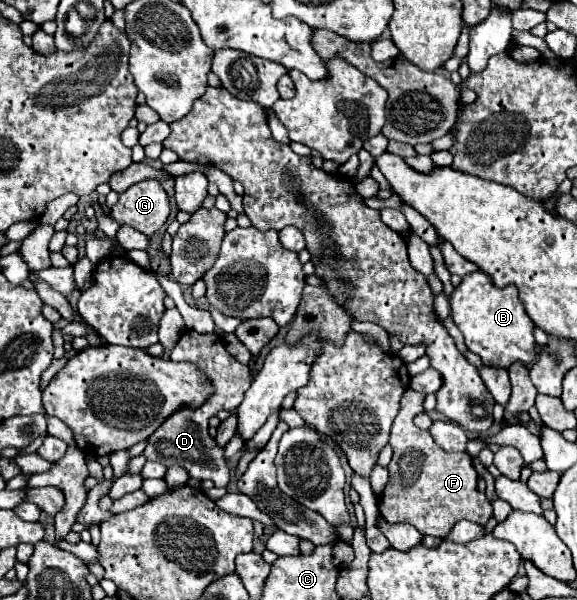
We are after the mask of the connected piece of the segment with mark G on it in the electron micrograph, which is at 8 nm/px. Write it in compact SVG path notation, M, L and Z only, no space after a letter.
M142 180L120 194L110 214L118 224L128 224L152 236L168 220L168 194L158 180Z

